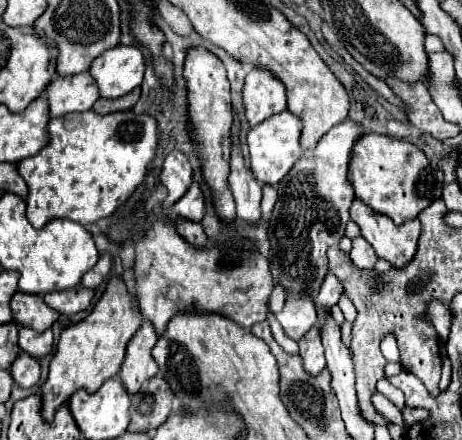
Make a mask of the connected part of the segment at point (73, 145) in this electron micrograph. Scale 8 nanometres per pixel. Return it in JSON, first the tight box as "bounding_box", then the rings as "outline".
{"bounding_box":[17,110,157,228],"outline":[[[93,110],[81,114],[65,114],[49,120],[49,142],[31,158],[17,164],[17,172],[23,176],[29,188],[27,196],[27,220],[33,228],[43,228],[51,220],[73,220],[79,224],[91,224],[111,216],[143,182],[149,162],[157,148],[157,122],[147,114],[133,114],[131,110],[115,114],[95,114]]]}

